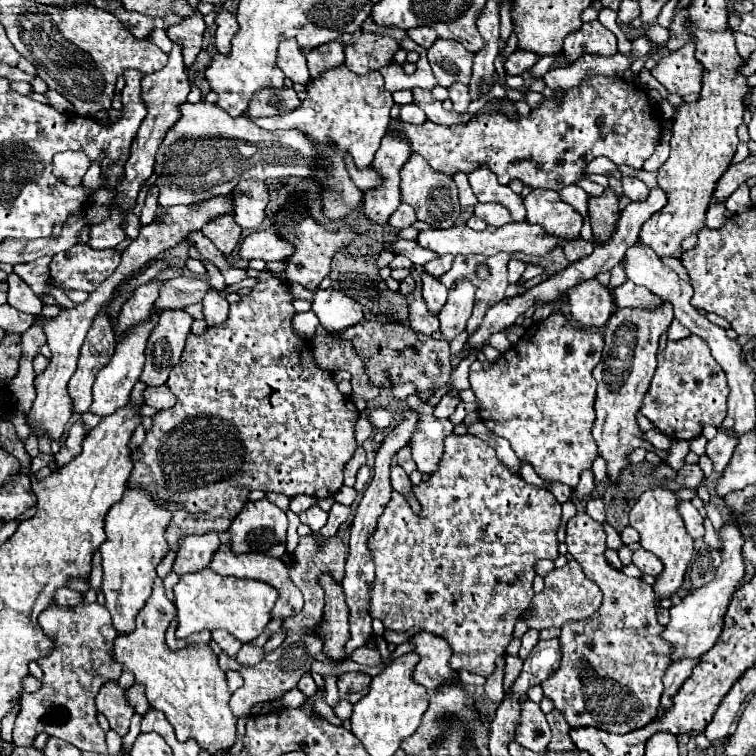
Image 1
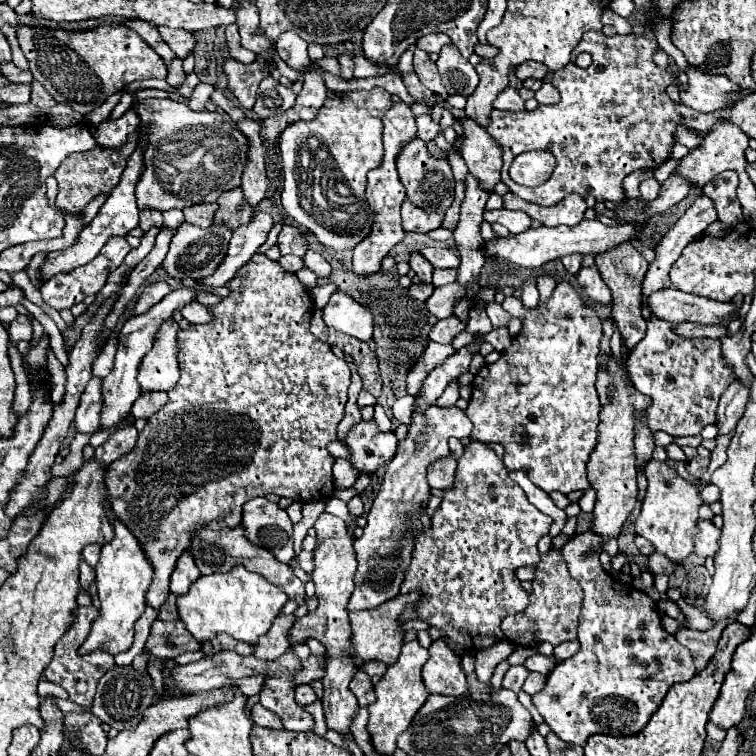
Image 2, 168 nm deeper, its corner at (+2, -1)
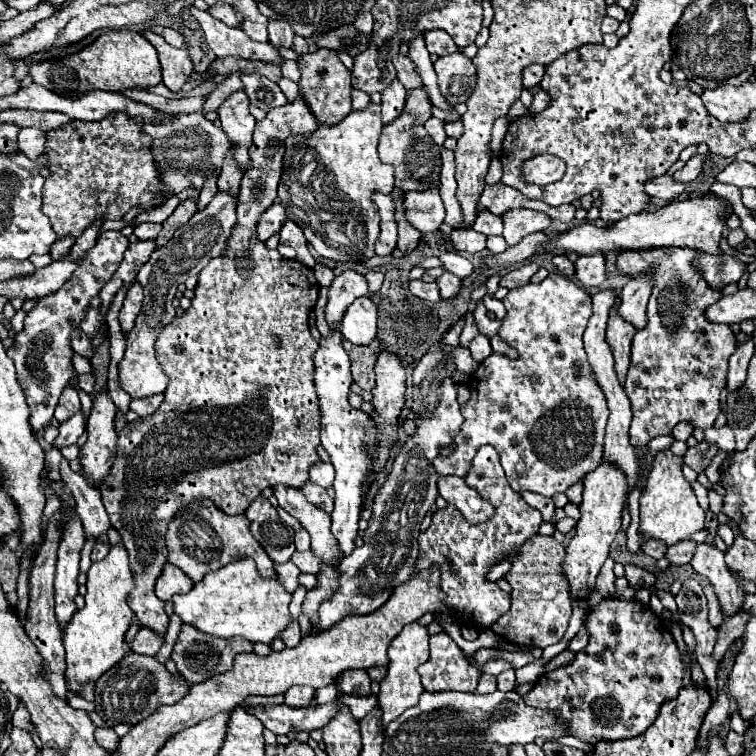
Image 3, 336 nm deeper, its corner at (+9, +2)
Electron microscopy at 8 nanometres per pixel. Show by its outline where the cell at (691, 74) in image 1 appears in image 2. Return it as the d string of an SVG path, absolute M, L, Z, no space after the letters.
M690 68L688 72L688 90L680 92L680 100L698 110L698 112L714 112L714 110L724 110L732 106L736 100L732 98L734 94L746 98L754 90L742 90L734 82L730 82L726 76L712 76L706 72L700 72L696 68Z

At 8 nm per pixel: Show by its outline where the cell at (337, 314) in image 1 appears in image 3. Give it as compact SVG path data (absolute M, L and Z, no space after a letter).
M359 297L349 305L345 317L337 323L343 337L353 345L369 345L377 331L377 309L369 297Z

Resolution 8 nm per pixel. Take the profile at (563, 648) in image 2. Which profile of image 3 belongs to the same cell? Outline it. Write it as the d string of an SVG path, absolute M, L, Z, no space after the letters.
M579 631L571 641L569 641L569 645L567 645L567 649L569 651L581 651L585 645L587 645L587 639L589 639L589 633L587 631Z

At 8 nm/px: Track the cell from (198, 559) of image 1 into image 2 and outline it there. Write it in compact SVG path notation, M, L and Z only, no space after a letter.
M184 552L180 558L178 558L178 564L172 572L172 578L170 578L170 592L176 594L176 596L182 596L182 594L188 594L190 586L200 578L200 570L196 568L192 556L188 556L188 552Z

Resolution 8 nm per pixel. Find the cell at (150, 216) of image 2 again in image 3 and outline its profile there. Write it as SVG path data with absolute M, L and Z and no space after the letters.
M139 223L135 225L135 237L137 239L155 239L157 233L161 231L161 225L159 223Z

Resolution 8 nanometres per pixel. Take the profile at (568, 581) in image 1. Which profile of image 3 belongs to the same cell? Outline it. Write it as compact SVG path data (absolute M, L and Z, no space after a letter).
M537 533L523 543L521 555L513 561L511 571L505 575L505 579L513 587L511 609L501 615L491 627L501 641L527 649L545 649L547 645L555 645L565 637L573 599L569 591L569 581L563 575L563 557L565 547L553 537Z

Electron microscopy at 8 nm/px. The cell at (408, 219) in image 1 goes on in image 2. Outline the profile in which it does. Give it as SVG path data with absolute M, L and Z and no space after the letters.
M404 202L402 204L402 226L406 232L422 232L428 234L430 230L436 230L442 226L444 214L442 212L426 212L418 206L414 206L412 202Z

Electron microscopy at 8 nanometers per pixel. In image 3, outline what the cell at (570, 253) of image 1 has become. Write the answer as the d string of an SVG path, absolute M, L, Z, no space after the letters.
M555 255L553 257L553 265L557 267L559 273L563 273L567 277L573 277L573 273L575 273L575 265L565 255Z

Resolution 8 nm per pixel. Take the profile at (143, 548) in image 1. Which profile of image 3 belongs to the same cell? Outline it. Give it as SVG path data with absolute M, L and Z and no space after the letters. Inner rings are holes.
M113 545L105 559L95 561L87 571L85 607L69 621L63 645L65 645L65 679L71 693L79 693L79 685L85 681L97 681L101 673L113 667L125 657L125 633L133 621L133 611L127 605L127 595L133 591L133 571L129 569L129 557L123 545ZM73 629L77 629L77 641L73 641Z

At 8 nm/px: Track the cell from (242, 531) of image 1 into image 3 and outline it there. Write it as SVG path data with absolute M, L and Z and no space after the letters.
M261 495L257 497L245 511L249 519L249 529L253 537L261 543L261 547L269 553L275 563L285 563L291 559L295 545L291 529L281 521L277 509Z

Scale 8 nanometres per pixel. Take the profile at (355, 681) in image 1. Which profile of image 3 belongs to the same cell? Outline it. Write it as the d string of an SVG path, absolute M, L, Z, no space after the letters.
M361 669L359 671L345 671L345 673L341 673L337 683L339 683L341 691L347 695L357 695L357 697L371 695L371 689L369 689L371 679L369 679L367 671L361 671Z

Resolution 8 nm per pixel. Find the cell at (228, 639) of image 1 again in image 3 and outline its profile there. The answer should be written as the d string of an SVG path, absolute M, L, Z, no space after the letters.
M181 625L181 633L177 637L177 643L173 647L171 659L175 661L179 673L189 681L189 683L201 683L217 673L225 673L231 669L233 659L237 653L251 653L253 645L245 641L243 637L231 637L231 639L219 639L219 637L209 637L191 625Z

